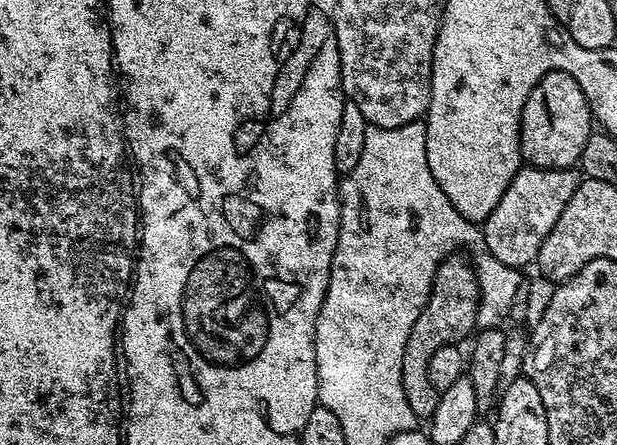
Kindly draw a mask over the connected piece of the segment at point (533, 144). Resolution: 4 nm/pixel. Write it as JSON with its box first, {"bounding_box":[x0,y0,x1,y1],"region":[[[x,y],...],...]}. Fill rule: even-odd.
{"bounding_box":[521,71,595,171],"region":[[[552,71],[531,89],[521,114],[521,157],[528,166],[550,171],[572,168],[580,160],[587,137],[595,131],[591,99],[585,96],[580,82],[576,74]]]}

